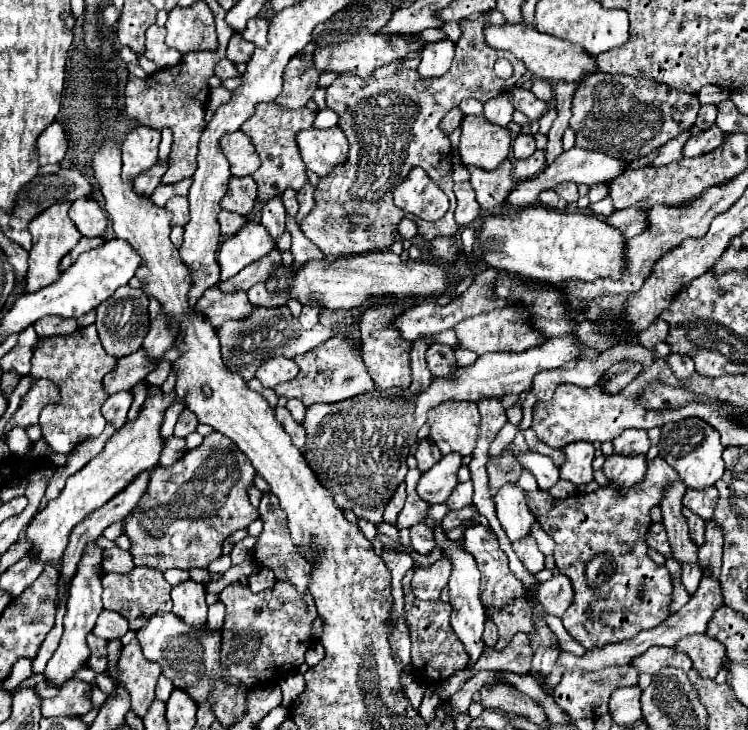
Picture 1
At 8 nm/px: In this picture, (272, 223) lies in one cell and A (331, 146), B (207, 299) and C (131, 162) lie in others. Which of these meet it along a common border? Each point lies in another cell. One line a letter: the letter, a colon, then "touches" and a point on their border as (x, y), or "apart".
A: apart
B: apart
C: apart

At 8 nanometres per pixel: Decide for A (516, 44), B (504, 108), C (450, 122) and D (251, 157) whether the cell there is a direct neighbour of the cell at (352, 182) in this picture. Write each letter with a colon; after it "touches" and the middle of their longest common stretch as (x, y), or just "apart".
A: touches (501, 49)
B: touches (496, 95)
C: touches (441, 120)
D: apart

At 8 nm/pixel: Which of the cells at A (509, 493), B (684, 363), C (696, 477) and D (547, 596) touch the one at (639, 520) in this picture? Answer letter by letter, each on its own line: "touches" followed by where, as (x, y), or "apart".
A: touches (529, 507)
B: apart
C: touches (671, 466)
D: touches (573, 591)

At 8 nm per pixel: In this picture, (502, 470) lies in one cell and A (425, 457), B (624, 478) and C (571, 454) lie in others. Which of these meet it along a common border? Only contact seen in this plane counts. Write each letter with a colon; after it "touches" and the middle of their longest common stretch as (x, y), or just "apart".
A: apart
B: apart
C: apart

